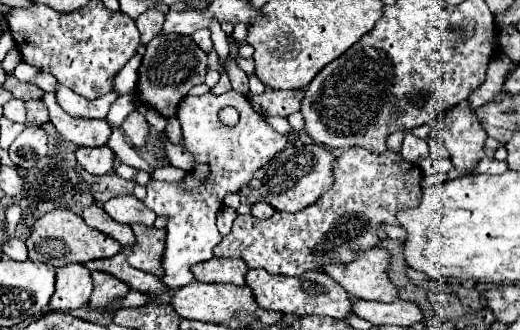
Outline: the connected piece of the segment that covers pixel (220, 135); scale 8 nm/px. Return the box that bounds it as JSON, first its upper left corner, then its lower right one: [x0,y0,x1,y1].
[144,91,288,287]

